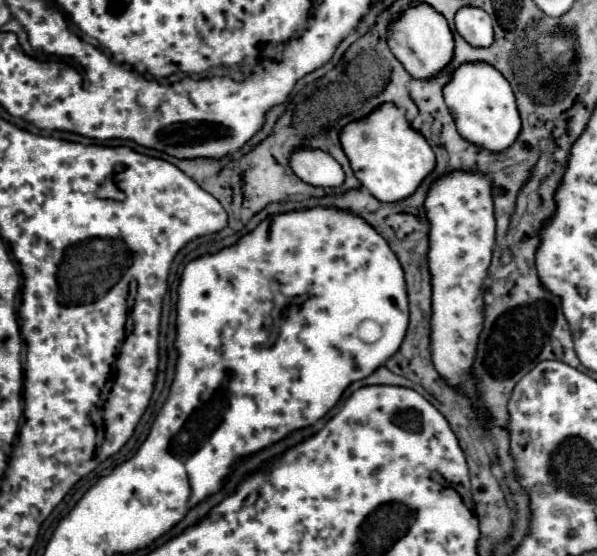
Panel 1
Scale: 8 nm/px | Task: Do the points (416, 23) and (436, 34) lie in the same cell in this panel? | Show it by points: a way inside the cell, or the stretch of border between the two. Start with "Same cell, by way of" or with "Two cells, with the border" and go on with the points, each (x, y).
Same cell, by way of (426, 33)

